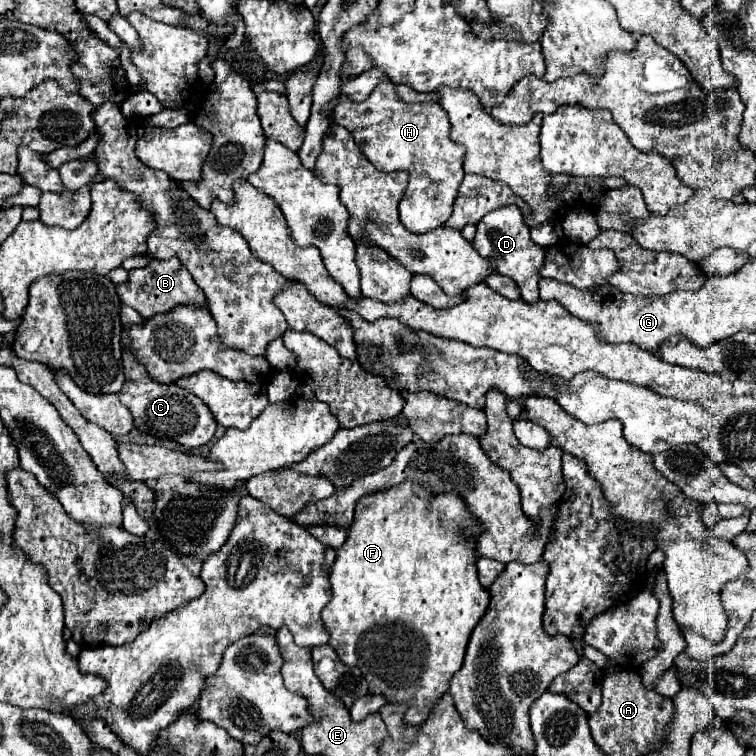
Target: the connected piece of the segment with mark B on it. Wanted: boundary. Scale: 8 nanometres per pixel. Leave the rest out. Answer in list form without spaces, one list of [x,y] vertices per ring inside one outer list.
[[[152,258],[148,266],[128,272],[128,282],[118,284],[116,292],[124,306],[132,306],[142,318],[152,318],[154,314],[168,312],[180,304],[204,304],[204,292],[196,286],[192,276],[184,266],[180,266],[178,258],[158,260]]]

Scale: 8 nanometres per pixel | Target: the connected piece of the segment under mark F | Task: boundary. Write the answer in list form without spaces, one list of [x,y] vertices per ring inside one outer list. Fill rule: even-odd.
[[[404,480],[404,484],[398,484],[394,488],[386,488],[368,496],[362,496],[356,504],[356,512],[354,512],[354,522],[348,528],[348,538],[346,542],[336,550],[336,562],[330,568],[330,586],[332,586],[332,600],[330,604],[322,610],[322,620],[330,632],[330,646],[336,650],[336,654],[340,656],[340,660],[344,664],[350,666],[358,666],[368,684],[370,684],[370,694],[382,694],[388,702],[408,702],[410,708],[404,716],[404,720],[408,724],[422,724],[436,698],[444,694],[444,690],[450,688],[450,680],[452,676],[460,670],[462,660],[464,660],[464,652],[470,640],[470,634],[474,630],[474,626],[480,622],[480,618],[486,614],[490,596],[488,592],[482,588],[482,584],[478,582],[478,574],[476,574],[476,536],[482,532],[480,524],[476,524],[478,520],[472,518],[466,502],[456,494],[456,492],[448,492],[448,494],[436,494],[432,496],[430,490],[420,488],[416,484],[412,484],[412,480]]]

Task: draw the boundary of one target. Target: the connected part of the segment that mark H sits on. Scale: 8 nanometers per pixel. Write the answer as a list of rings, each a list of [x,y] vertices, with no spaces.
[[[382,82],[378,84],[378,88],[370,94],[368,100],[356,104],[352,100],[348,100],[346,96],[338,96],[338,106],[334,108],[332,114],[334,122],[338,126],[344,126],[354,142],[358,144],[358,148],[362,150],[362,154],[378,168],[384,172],[396,172],[396,170],[406,170],[410,174],[410,182],[406,188],[404,198],[400,200],[400,220],[406,226],[406,230],[410,232],[430,232],[438,226],[442,226],[448,216],[452,214],[452,204],[456,200],[456,192],[458,186],[464,178],[464,154],[466,148],[458,146],[450,140],[450,122],[448,122],[448,114],[440,104],[406,104],[398,98],[396,94],[396,86],[390,82]]]

